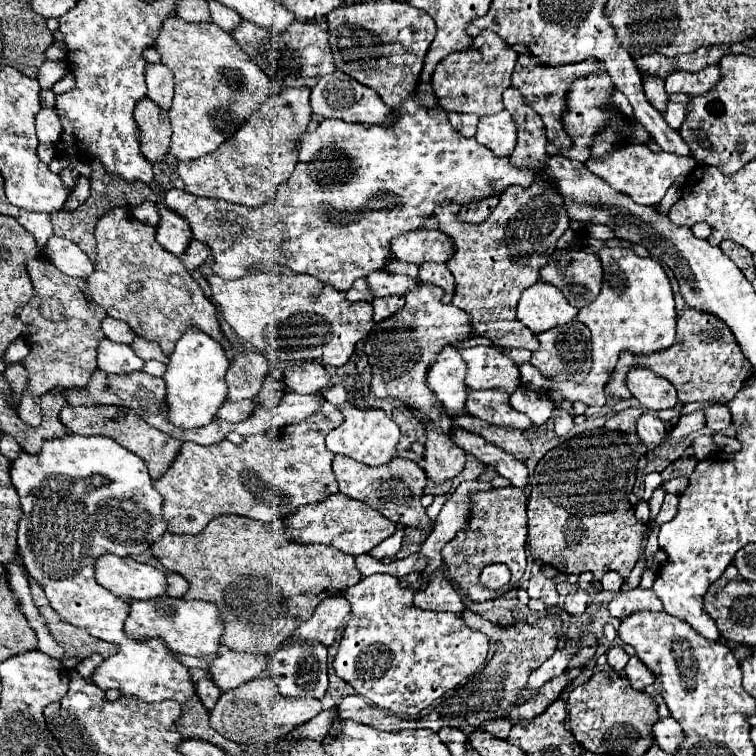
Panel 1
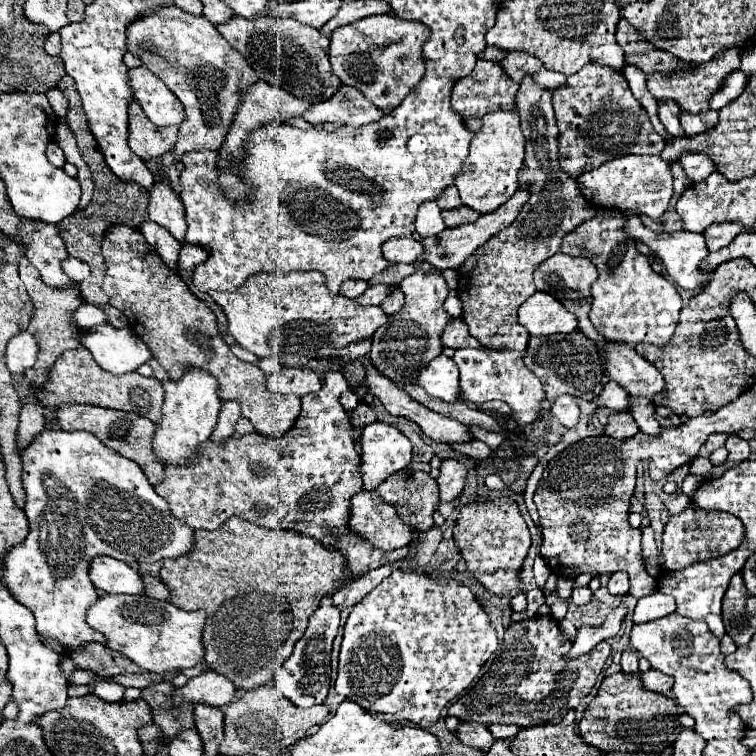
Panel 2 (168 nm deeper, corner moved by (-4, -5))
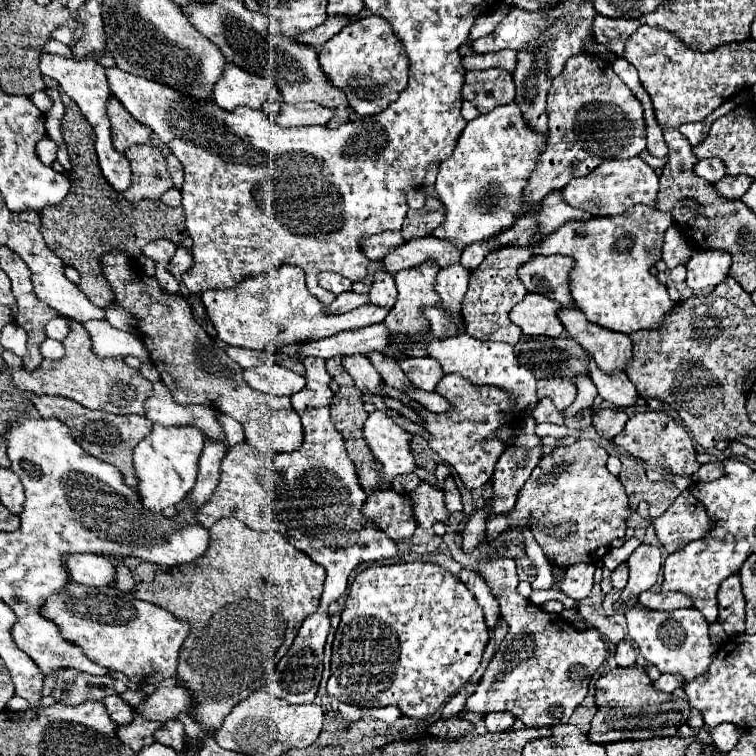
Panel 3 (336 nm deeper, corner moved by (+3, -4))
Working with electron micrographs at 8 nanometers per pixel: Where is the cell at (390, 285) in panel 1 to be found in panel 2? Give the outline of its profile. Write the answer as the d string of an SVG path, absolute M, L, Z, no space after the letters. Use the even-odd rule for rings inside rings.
M372 284L360 298L358 298L358 304L362 306L372 306L372 304L380 304L390 292L392 292L394 286L388 286L388 284Z

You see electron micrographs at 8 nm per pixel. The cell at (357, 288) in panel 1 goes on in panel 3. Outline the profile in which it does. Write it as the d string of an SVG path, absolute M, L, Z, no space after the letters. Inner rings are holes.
M323 271L319 277L317 277L319 285L327 291L333 291L335 295L343 293L343 291L349 291L351 289L351 281L339 273L333 273L333 271Z

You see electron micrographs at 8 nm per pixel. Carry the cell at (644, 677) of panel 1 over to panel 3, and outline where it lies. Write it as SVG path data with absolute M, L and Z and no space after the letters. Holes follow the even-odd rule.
M661 675L659 681L655 681L655 689L665 691L665 693L673 693L677 687L681 687L685 683L683 677L677 675Z

